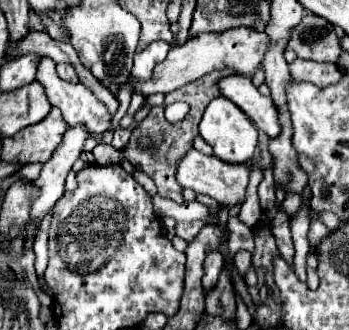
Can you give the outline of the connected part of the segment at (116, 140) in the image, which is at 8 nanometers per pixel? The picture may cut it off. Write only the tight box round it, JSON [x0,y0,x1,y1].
[111,123,138,150]

